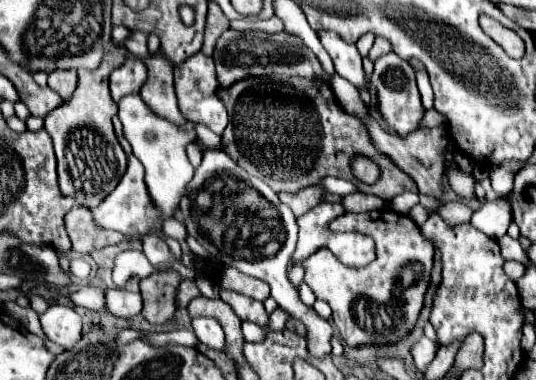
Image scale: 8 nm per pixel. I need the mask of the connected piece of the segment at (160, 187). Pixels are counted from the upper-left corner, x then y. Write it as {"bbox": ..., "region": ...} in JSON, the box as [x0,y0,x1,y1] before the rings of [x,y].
{"bbox":[119,95,197,217],"region":[[[125,95],[121,97],[119,105],[119,119],[123,123],[125,139],[133,147],[133,155],[143,163],[145,167],[145,183],[151,193],[153,203],[163,213],[163,217],[171,217],[177,211],[177,203],[181,201],[181,195],[185,195],[185,183],[193,177],[193,167],[187,159],[185,147],[193,141],[197,141],[195,125],[189,121],[185,125],[175,125],[159,115],[155,115],[141,95]]]}

